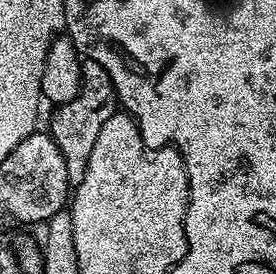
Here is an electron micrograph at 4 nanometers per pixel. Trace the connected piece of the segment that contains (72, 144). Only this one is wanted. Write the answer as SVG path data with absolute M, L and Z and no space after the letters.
M84 58L80 75L83 78L80 81L80 91L67 104L56 106L51 111L53 113L51 115L51 127L49 126L49 133L53 137L57 149L61 149L61 157L65 157L65 169L69 172L69 181L73 185L79 183L85 177L89 165L89 153L93 153L93 145L97 141L97 136L101 133L101 125L105 125L105 121L109 121L109 117L116 114L117 111L115 86L109 77L109 73L105 73L105 69L101 64L92 59Z

